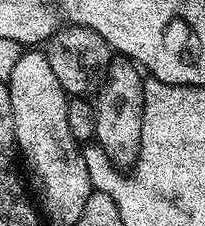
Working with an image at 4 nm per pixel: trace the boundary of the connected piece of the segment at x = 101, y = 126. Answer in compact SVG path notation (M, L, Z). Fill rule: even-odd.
M113 58L109 75L94 103L97 111L95 144L102 148L110 164L119 171L133 170L140 155L140 138L143 134L143 80L143 76L139 75L128 60Z

